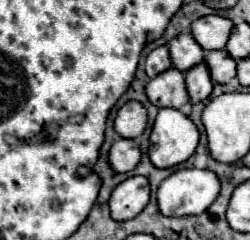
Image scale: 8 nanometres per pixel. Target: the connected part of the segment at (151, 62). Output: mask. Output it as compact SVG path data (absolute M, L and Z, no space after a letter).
M157 47L153 49L149 55L147 55L147 61L145 61L145 73L147 77L155 77L167 69L171 69L173 63L171 63L171 57L169 57L169 49L167 47Z

